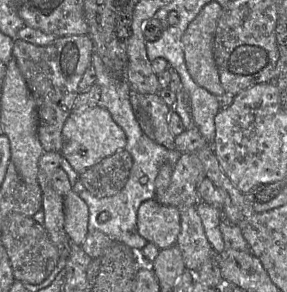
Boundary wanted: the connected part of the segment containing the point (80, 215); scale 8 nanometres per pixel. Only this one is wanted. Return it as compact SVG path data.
M70 191L64 197L64 230L77 245L82 245L89 232L89 208L77 192Z

